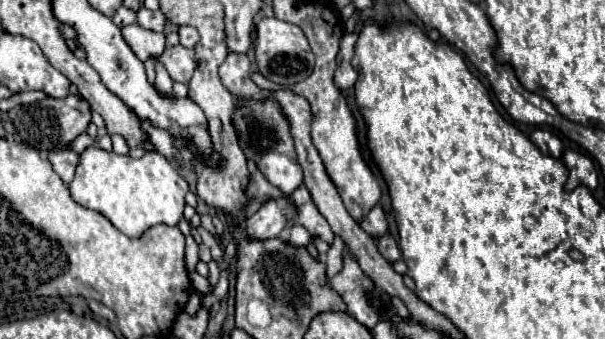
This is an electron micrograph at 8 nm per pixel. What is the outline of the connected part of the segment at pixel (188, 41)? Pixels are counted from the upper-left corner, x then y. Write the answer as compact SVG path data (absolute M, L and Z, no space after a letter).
M184 25L184 27L178 29L178 37L180 37L180 45L182 45L182 47L194 47L196 41L198 41L196 29L192 29L192 27L188 27L188 25Z

